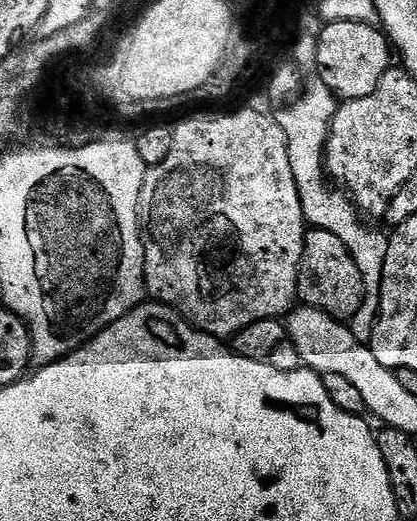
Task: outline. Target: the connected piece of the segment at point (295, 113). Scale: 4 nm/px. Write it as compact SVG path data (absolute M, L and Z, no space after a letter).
M320 81L314 82L314 85L307 89L308 87L293 102L290 102L291 105L280 112L277 111L275 116L284 134L287 135L288 158L291 162L292 174L295 175L295 183L299 187L299 199L306 222L314 229L331 231L331 235L339 235L351 259L355 259L355 267L359 267L359 275L363 275L365 298L359 311L351 319L351 328L355 339L367 343L373 338L379 315L383 263L387 263L389 237L369 225L364 225L369 223L363 220L362 214L353 203L352 196L331 184L325 168L325 145L339 101Z

